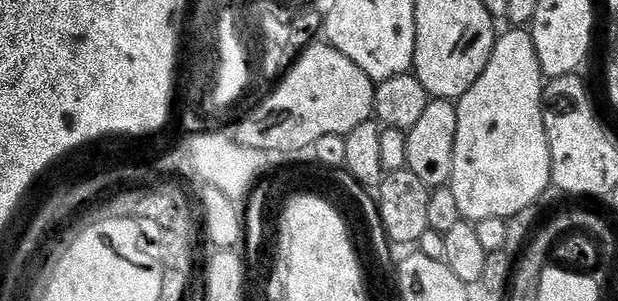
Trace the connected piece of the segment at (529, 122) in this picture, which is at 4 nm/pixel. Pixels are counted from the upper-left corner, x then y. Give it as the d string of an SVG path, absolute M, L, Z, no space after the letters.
M524 27L509 28L509 33L501 32L496 38L496 46L490 55L490 63L486 63L486 71L478 75L478 83L466 91L466 95L458 98L456 110L458 111L458 139L454 139L454 171L452 172L451 187L454 191L458 211L461 218L470 222L478 222L482 219L507 219L522 211L524 207L541 200L543 192L552 184L552 168L550 167L550 147L546 139L546 127L544 126L544 87L546 78L542 67L538 63L538 51L534 51L534 39L531 32Z

